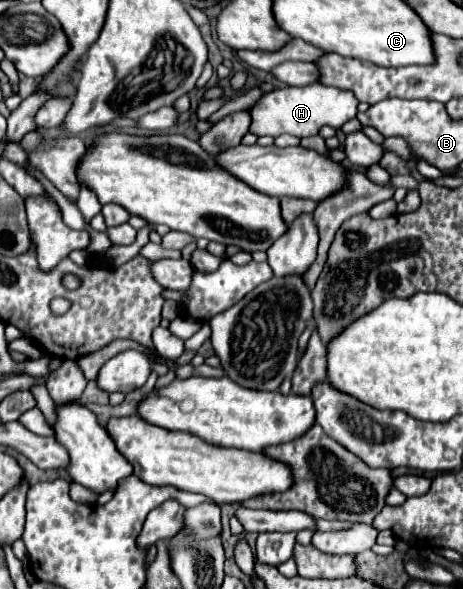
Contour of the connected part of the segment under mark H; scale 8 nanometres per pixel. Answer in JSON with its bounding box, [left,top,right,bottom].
[248,83,359,137]

